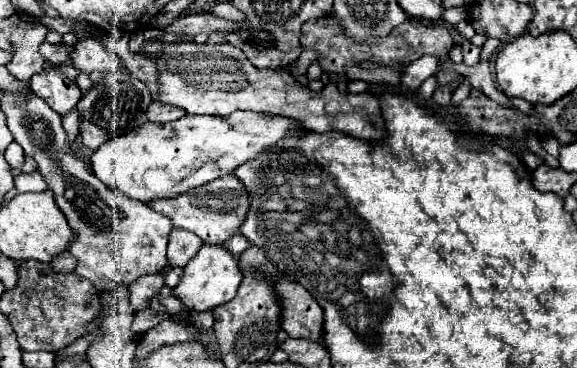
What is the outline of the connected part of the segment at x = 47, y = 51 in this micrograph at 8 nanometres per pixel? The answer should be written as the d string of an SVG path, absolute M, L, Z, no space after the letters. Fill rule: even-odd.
M44 42L44 46L40 46L40 54L44 54L44 58L54 64L54 66L64 66L70 64L70 54L66 52L64 44L48 44Z

